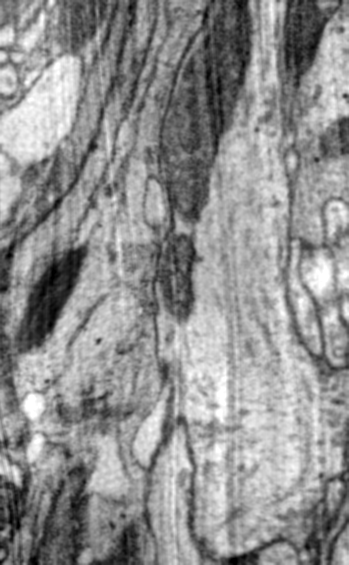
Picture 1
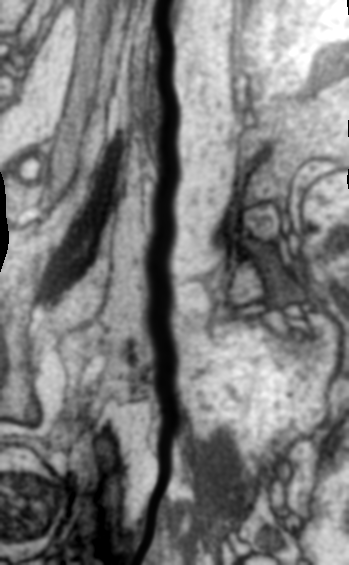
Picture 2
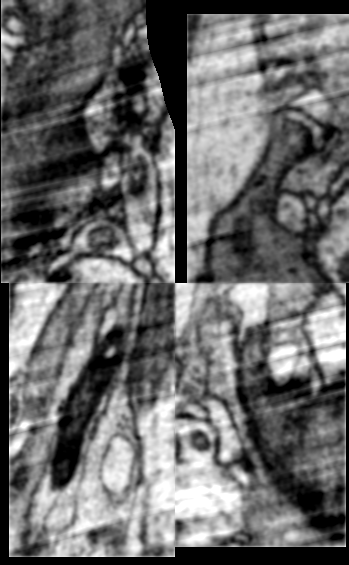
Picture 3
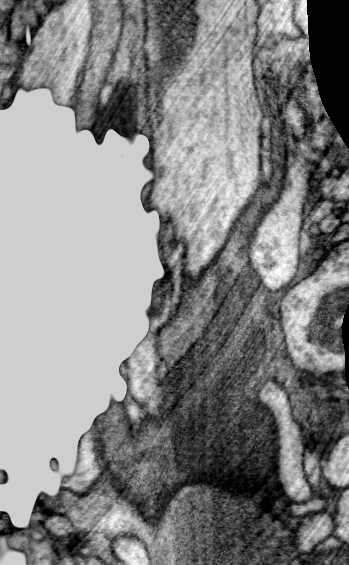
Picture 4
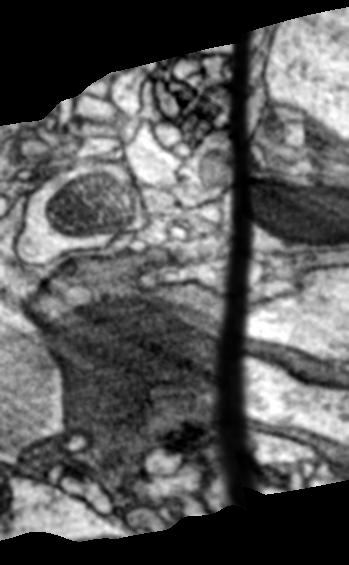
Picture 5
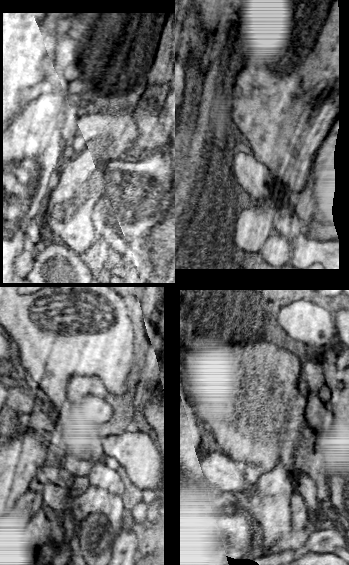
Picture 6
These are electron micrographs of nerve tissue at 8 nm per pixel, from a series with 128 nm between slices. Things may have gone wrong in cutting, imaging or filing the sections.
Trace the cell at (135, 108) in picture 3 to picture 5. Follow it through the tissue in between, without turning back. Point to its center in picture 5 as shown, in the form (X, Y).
(84, 486)

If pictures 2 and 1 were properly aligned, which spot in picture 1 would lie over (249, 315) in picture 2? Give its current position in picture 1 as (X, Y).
(298, 361)

